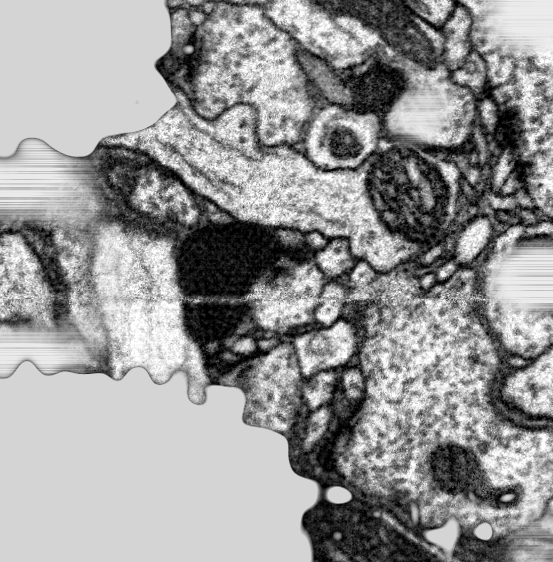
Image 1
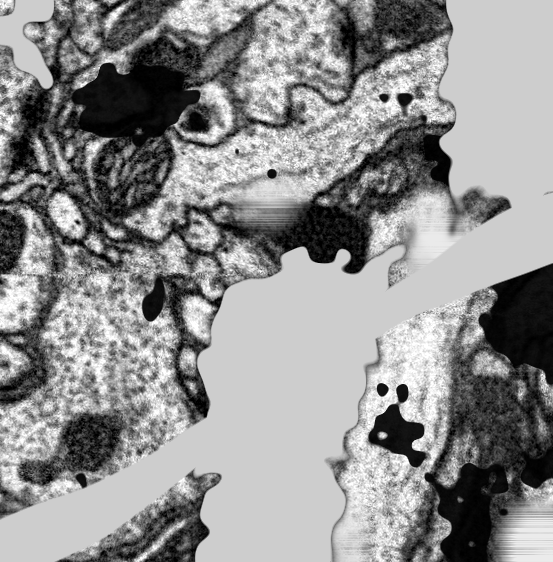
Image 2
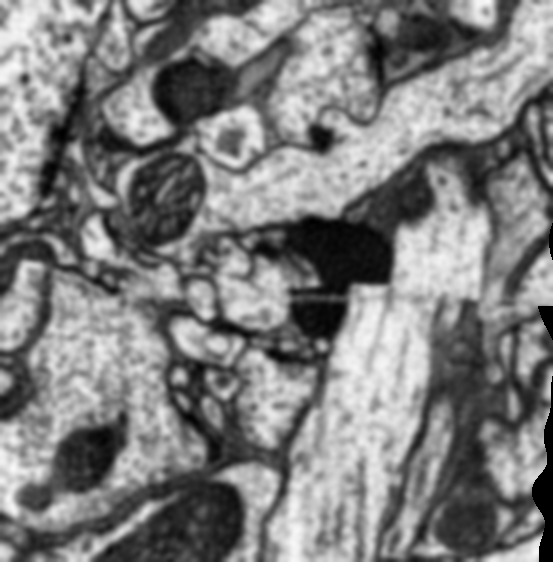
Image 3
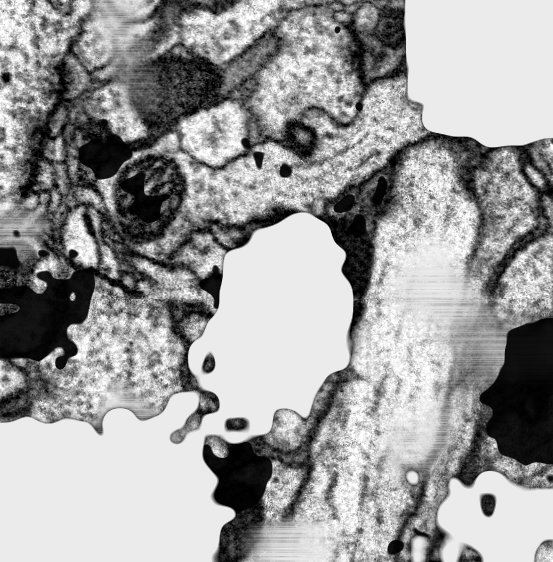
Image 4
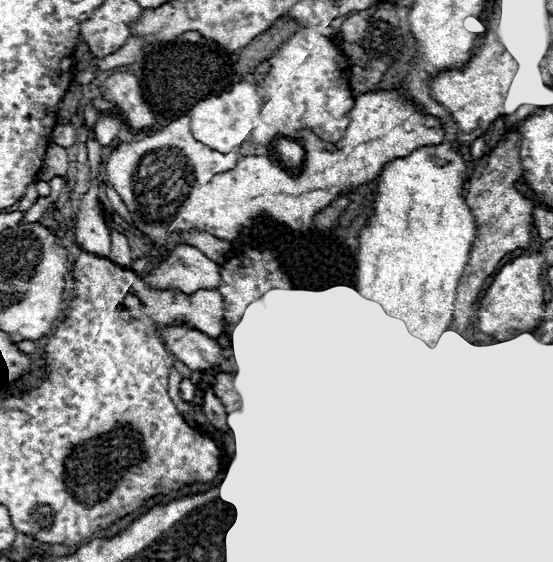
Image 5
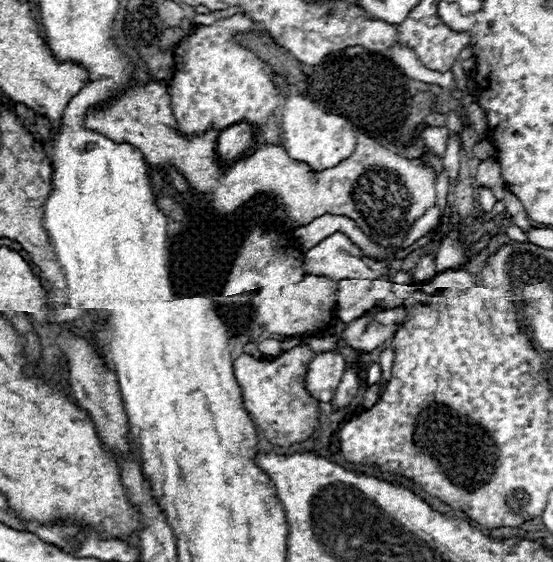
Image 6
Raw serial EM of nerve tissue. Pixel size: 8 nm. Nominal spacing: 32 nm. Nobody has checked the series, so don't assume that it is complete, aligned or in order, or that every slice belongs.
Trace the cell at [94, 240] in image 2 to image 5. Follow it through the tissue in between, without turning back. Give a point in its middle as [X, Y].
[119, 254]

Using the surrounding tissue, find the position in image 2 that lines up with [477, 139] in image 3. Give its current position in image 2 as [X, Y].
[448, 118]

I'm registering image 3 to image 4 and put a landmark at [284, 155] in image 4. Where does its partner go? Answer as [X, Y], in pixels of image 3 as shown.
[303, 156]

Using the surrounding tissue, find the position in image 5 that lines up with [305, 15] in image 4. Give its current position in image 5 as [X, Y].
[316, 1]

